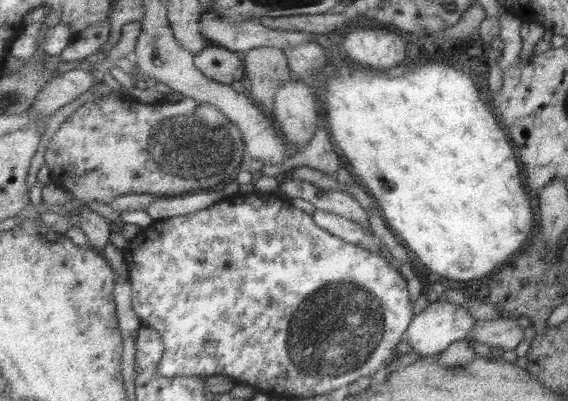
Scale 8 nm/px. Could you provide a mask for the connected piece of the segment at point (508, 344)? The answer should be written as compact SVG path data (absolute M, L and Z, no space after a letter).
M500 315L497 319L475 320L469 338L473 344L479 342L503 351L514 350L518 342L523 341L523 330L514 318Z

